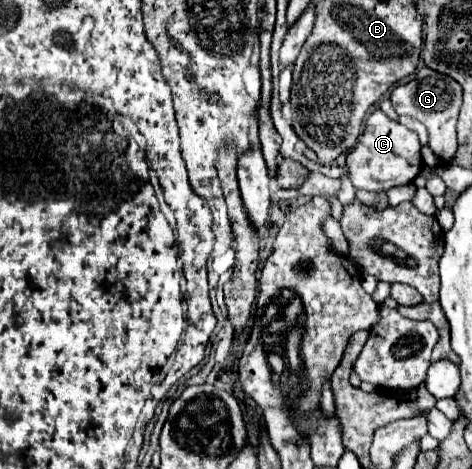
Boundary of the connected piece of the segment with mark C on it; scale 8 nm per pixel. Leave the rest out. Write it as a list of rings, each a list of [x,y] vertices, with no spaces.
[[[375,110],[367,126],[363,130],[363,136],[359,142],[349,150],[347,154],[347,166],[349,166],[349,180],[355,188],[363,190],[389,190],[393,186],[405,186],[413,182],[421,170],[421,144],[415,132],[407,130],[403,124],[389,120],[381,110]]]

